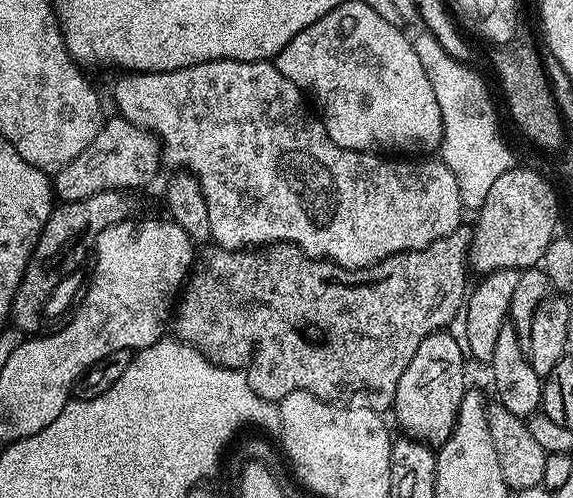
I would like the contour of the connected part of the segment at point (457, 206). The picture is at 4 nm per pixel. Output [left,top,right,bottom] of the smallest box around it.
[114,59,464,269]

